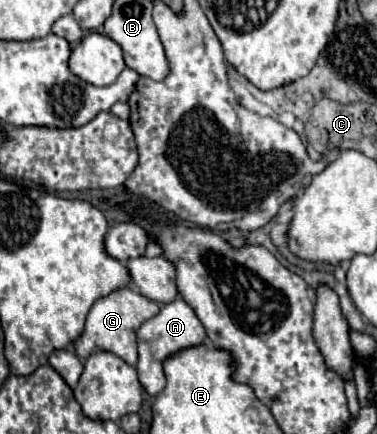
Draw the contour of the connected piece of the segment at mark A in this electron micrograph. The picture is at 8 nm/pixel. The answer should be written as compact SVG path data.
M175 298L173 302L165 304L157 316L143 322L143 326L137 330L137 342L139 342L139 352L141 352L141 368L137 362L137 372L139 372L141 386L151 396L161 394L161 390L165 388L165 374L163 374L165 358L179 354L181 350L205 344L205 340L207 340L205 328L201 326L193 308L183 298Z

